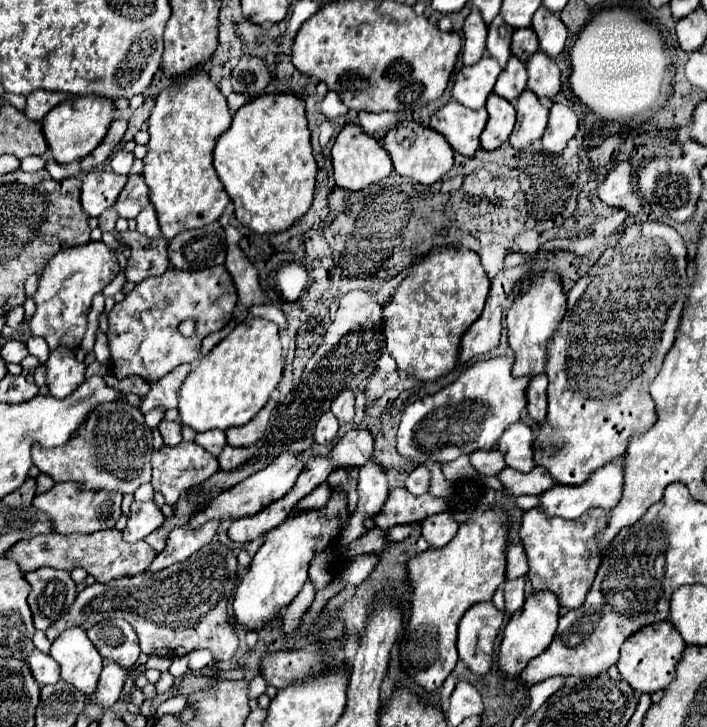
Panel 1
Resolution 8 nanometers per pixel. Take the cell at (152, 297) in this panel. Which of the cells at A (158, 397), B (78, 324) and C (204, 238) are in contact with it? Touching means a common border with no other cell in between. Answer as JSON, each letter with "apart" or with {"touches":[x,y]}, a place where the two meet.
{"A":{"touches":[171,370]},"B":"apart","C":{"touches":[195,270]}}

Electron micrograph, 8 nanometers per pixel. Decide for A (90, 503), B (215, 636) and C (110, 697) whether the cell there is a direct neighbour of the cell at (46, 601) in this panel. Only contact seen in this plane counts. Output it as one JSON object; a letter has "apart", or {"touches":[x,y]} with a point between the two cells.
{"A":"apart","B":{"touches":[66,612]},"C":"apart"}

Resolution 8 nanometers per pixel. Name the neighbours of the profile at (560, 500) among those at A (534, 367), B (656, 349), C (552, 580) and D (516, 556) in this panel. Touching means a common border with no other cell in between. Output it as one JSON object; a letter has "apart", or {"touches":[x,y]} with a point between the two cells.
{"A":"apart","B":{"touches":[587,479]},"C":{"touches":[572,518]},"D":"apart"}

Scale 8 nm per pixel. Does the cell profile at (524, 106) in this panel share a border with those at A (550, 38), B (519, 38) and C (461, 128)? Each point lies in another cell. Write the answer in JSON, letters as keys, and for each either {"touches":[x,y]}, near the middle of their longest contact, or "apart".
{"A":"apart","B":"apart","C":"apart"}

